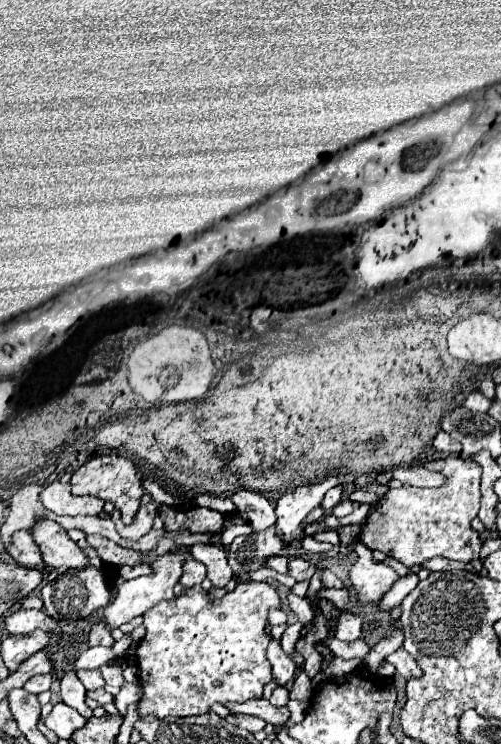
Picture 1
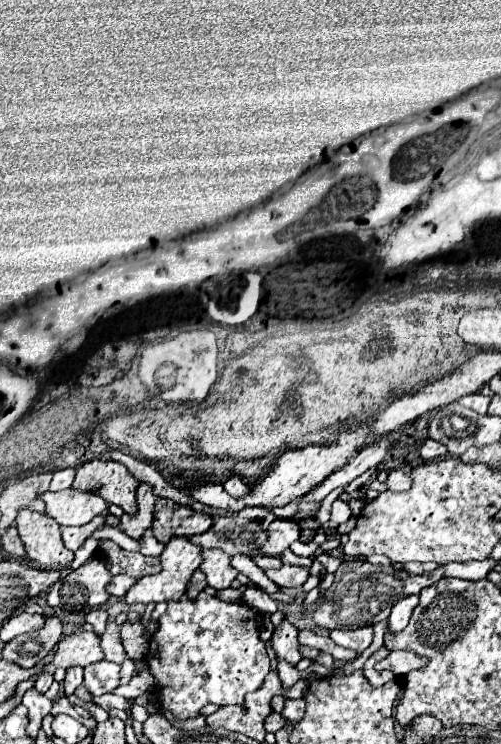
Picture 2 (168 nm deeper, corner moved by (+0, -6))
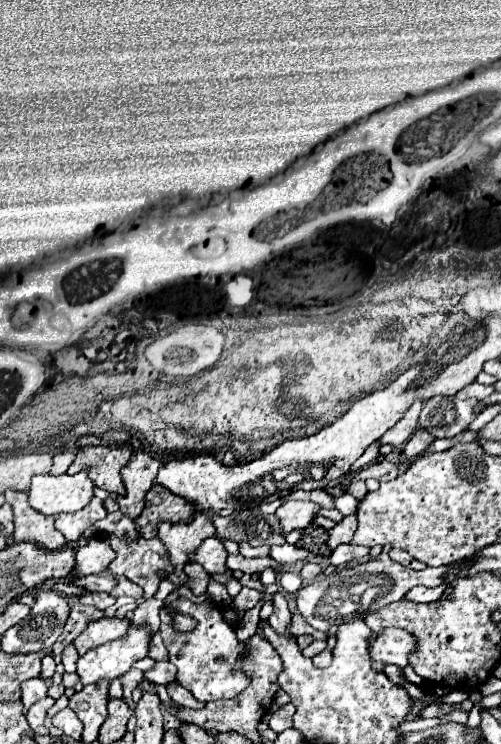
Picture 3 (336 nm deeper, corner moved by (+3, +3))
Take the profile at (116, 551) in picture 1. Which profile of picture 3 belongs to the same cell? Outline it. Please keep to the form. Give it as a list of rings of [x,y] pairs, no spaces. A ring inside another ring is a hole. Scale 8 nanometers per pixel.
[[[108,536],[108,544],[116,552],[116,558],[110,564],[110,572],[140,584],[146,592],[144,598],[152,596],[158,590],[164,574],[172,572],[172,564],[158,538],[140,538],[136,542],[128,542],[116,536]]]

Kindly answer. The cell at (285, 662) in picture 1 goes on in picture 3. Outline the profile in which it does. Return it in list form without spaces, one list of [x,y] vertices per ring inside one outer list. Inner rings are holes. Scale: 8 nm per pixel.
[[[274,594],[274,614],[268,618],[268,624],[272,626],[272,630],[276,630],[282,636],[290,636],[288,632],[288,624],[292,620],[292,614],[288,610],[288,602],[282,594]]]

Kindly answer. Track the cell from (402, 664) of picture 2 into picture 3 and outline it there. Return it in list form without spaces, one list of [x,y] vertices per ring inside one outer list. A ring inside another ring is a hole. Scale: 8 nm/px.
[[[386,628],[382,634],[376,636],[370,644],[370,656],[376,662],[396,664],[400,668],[408,666],[410,652],[416,650],[416,638],[400,628]]]

